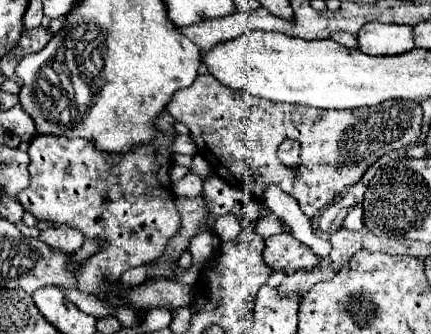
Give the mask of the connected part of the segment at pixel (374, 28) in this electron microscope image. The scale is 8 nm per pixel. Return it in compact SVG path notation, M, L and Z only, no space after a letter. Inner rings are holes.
M365 24L359 32L361 52L371 56L393 56L415 48L413 28L401 24Z

